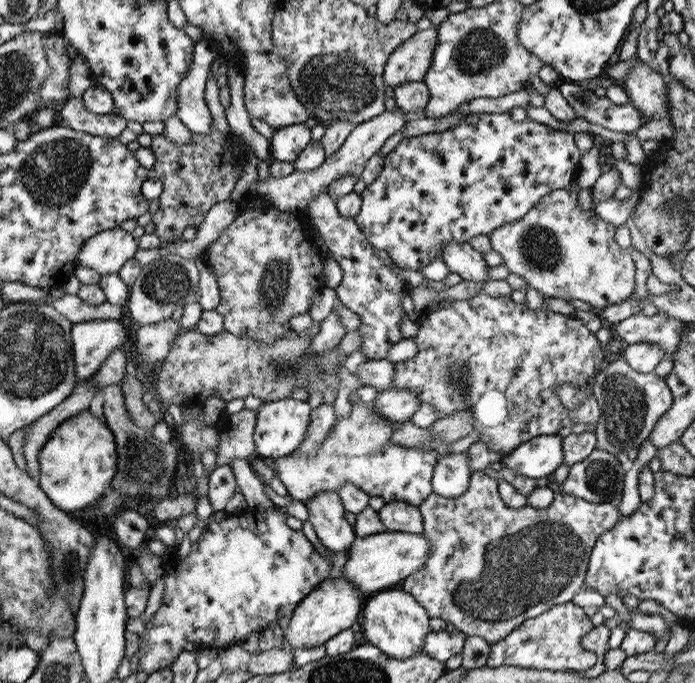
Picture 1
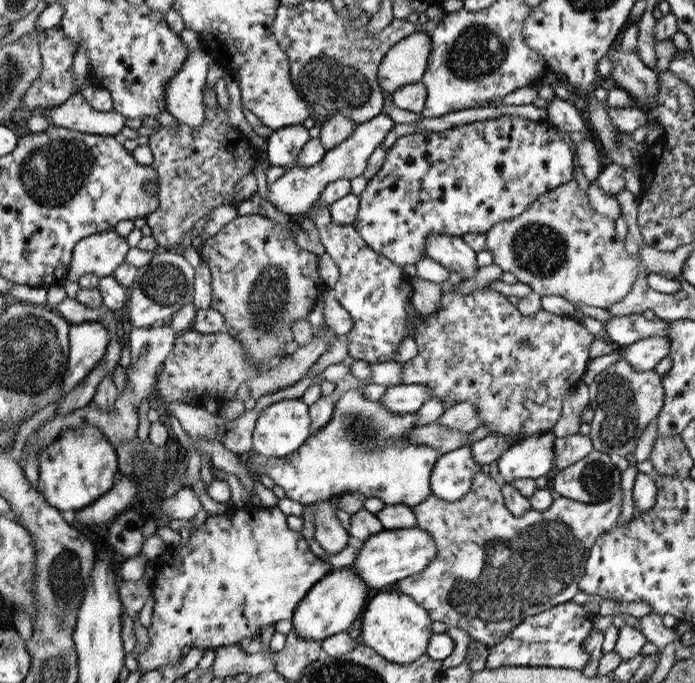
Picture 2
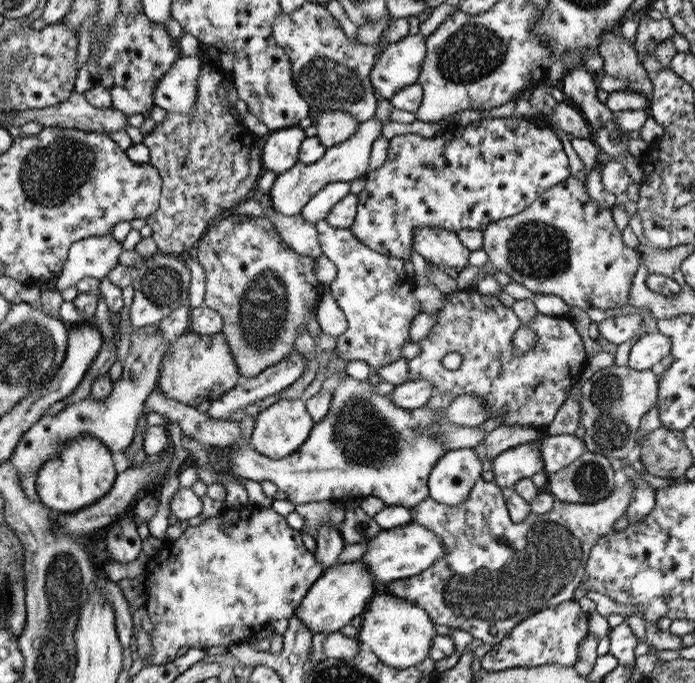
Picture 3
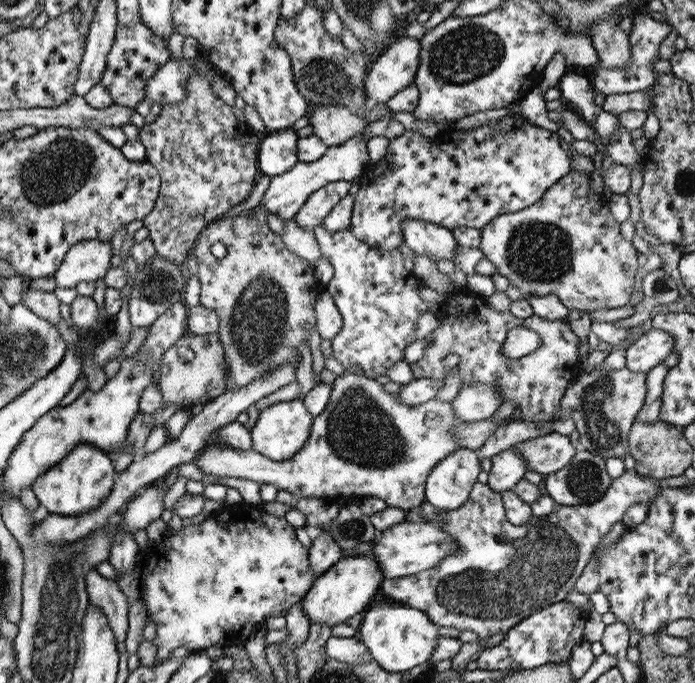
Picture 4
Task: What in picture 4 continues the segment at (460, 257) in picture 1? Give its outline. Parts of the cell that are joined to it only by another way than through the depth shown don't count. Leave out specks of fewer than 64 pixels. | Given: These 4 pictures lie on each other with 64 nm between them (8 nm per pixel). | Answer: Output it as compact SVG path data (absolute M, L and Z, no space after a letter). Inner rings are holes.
M403 220L401 238L413 254L421 254L431 260L455 260L457 242L447 228L439 228L423 220Z

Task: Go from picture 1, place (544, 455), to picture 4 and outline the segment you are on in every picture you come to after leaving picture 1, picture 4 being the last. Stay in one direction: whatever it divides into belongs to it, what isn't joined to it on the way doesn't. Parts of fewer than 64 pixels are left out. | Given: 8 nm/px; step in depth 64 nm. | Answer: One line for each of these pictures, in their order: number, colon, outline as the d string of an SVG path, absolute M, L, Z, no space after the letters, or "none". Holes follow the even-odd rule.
2: M549 432L543 436L521 438L521 442L509 446L495 462L503 482L509 484L513 478L535 480L553 470L553 440L555 436Z
3: M543 436L537 438L537 440L529 440L529 444L515 446L515 448L511 448L511 450L505 450L505 452L501 452L499 456L495 456L491 470L493 470L493 482L495 482L499 488L513 488L515 482L519 482L519 480L523 480L523 478L531 478L531 476L537 474L537 472L543 472L543 460L541 460L541 454L539 454L539 450L537 450L537 442L539 442L539 440L543 440Z
4: M515 450L499 452L491 458L491 470L487 476L487 486L493 492L501 494L505 490L511 490L527 470L529 470L527 460L521 458L519 452L515 452Z

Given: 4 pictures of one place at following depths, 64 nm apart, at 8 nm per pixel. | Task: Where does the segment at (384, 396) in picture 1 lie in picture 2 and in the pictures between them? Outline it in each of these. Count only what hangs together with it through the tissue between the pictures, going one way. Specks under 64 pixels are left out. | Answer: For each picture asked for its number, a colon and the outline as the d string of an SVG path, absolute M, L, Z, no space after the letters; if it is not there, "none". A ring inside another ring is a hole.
2: M399 384L387 388L385 396L381 396L381 404L395 414L415 414L423 402L429 400L429 392L423 384Z

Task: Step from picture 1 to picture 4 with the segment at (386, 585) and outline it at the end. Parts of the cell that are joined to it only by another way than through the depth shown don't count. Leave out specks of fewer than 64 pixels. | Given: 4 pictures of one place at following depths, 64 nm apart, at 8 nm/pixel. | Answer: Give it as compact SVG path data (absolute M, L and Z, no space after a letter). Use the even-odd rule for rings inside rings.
M421 518L417 520L405 520L403 524L395 524L389 530L377 532L375 544L369 550L369 556L377 560L383 580L385 578L405 578L413 576L417 572L425 572L429 568L435 568L441 560L455 554L459 550L459 544L441 528L435 528L437 524L429 524Z

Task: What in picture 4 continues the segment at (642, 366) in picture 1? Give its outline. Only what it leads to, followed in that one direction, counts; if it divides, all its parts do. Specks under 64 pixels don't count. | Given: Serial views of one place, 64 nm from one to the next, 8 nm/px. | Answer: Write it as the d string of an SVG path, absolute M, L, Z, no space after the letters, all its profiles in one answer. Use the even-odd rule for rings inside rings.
M649 328L643 336L639 336L625 352L625 368L637 374L647 374L651 368L665 362L665 358L673 352L675 338L669 332L659 328Z

